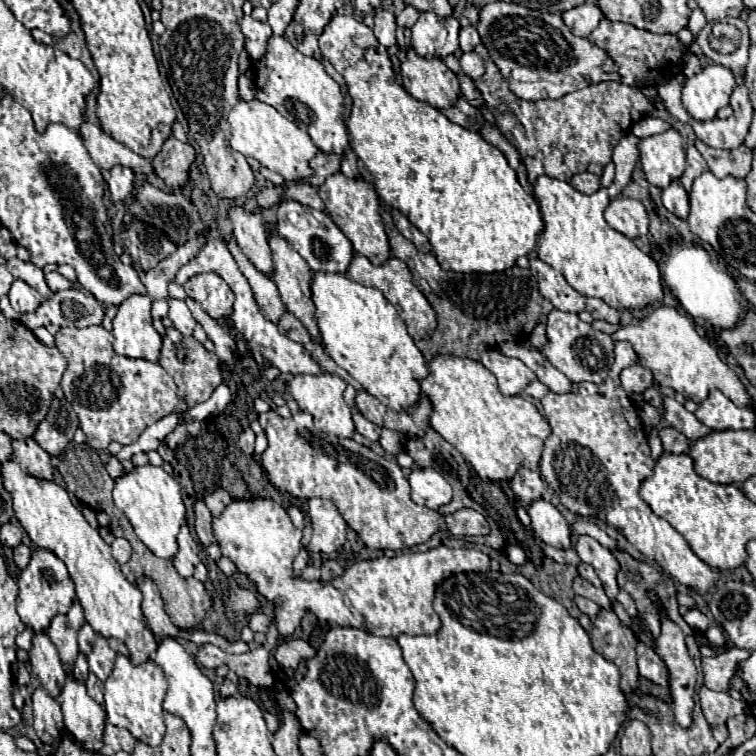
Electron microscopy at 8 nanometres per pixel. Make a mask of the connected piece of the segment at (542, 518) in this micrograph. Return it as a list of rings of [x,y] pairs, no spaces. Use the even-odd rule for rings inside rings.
[[[536,500],[528,506],[528,514],[532,518],[532,530],[542,538],[544,544],[560,550],[572,548],[570,526],[566,518],[546,500]]]

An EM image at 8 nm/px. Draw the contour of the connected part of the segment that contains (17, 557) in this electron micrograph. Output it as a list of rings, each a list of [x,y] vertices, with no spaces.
[[[20,544],[14,548],[14,562],[18,568],[26,568],[28,566],[28,560],[30,560],[30,554],[32,550],[26,546],[26,544]]]

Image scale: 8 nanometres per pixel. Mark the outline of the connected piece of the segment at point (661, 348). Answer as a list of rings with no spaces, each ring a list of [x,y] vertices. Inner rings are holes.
[[[660,306],[648,318],[636,322],[632,326],[618,328],[612,334],[612,338],[626,340],[634,346],[636,354],[642,360],[642,366],[652,372],[652,376],[660,388],[672,388],[674,392],[684,394],[686,400],[694,400],[698,404],[704,402],[712,390],[720,390],[736,406],[752,408],[752,398],[746,392],[744,384],[720,360],[718,352],[702,336],[698,336],[698,332],[694,328],[694,320],[688,314],[684,314],[676,308]]]

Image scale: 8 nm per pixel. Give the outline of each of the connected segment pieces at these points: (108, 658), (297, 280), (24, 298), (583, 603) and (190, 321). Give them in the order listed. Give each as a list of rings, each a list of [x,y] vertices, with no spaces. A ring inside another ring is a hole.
[[[98,636],[96,644],[92,646],[92,654],[88,656],[90,670],[104,682],[108,678],[108,674],[112,672],[112,668],[114,668],[114,660],[116,660],[116,652],[108,646],[106,638]]]
[[[278,234],[270,236],[268,242],[270,242],[272,254],[274,254],[274,284],[278,286],[282,302],[286,304],[288,312],[294,314],[306,326],[312,342],[320,344],[322,338],[318,334],[318,324],[314,322],[314,302],[310,302],[310,282],[312,282],[312,270],[310,270],[310,266],[306,266],[306,260],[296,250],[292,250],[288,246],[288,242],[284,238],[280,238]]]
[[[14,280],[12,288],[8,292],[8,298],[10,298],[12,308],[22,312],[22,314],[34,312],[40,306],[40,302],[42,302],[42,296],[32,286],[28,286],[22,280]]]
[[[576,596],[576,604],[578,604],[578,608],[580,608],[580,610],[590,618],[590,620],[594,620],[594,618],[598,616],[600,606],[594,604],[592,600],[586,600],[586,598],[582,598],[582,596]]]
[[[168,298],[168,306],[170,306],[168,318],[172,320],[174,328],[176,328],[180,334],[184,334],[184,336],[192,336],[192,330],[194,330],[194,326],[196,326],[196,320],[192,318],[192,314],[190,314],[186,302],[184,302],[184,300]]]

